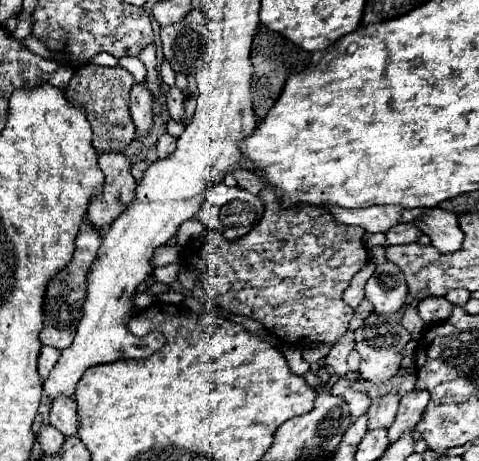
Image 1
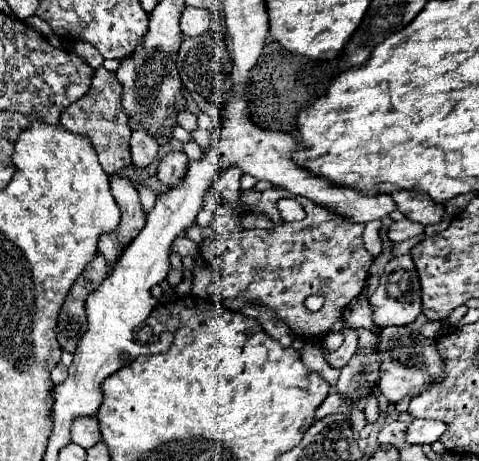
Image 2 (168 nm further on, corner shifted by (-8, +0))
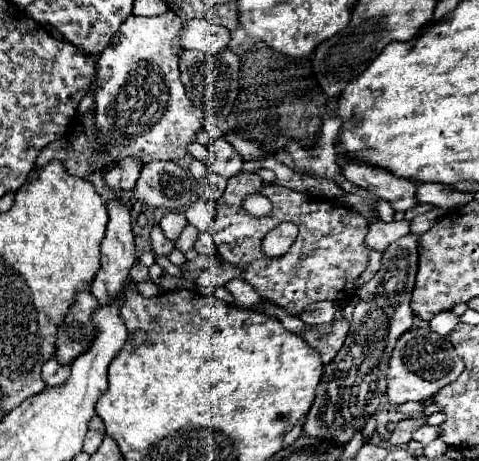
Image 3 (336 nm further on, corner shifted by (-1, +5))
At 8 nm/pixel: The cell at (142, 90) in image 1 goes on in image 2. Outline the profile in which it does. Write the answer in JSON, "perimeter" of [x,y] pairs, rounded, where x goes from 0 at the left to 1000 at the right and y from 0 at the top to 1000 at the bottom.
{"perimeter":[[[280,284],[271,302],[271,332],[276,332],[276,362],[280,367],[305,367],[330,332],[330,310],[317,293],[305,293],[305,284]]]}

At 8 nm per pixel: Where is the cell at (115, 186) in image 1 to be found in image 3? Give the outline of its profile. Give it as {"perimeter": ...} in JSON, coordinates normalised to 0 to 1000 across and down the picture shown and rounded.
{"perimeter":[[[232,434],[223,443],[228,456],[228,486],[223,486],[223,512],[219,525],[211,534],[211,581],[203,590],[203,599],[190,612],[190,629],[198,638],[198,646],[211,655],[219,655],[219,646],[228,646],[228,638],[244,638],[244,629],[253,629],[253,620],[261,616],[261,607],[269,603],[269,581],[282,568],[282,512],[278,512],[278,486],[273,486],[273,464],[261,438],[253,434]]]}

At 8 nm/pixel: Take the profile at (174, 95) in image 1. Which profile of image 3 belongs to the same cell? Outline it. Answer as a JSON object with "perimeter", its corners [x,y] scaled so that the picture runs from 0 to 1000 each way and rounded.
{"perimeter":[[[453,299],[453,304],[441,308],[436,330],[441,330],[441,338],[445,338],[445,360],[441,360],[441,369],[445,369],[449,377],[470,382],[470,386],[482,386],[482,382],[495,382],[495,377],[503,373],[503,364],[507,364],[507,343],[491,330],[491,321],[486,321],[478,308]]]}

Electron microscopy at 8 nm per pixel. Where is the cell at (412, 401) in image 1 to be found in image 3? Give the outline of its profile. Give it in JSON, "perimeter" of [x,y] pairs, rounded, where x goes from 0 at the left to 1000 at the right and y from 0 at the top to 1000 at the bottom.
{"perimeter":[[[875,924],[866,937],[862,937],[862,954],[871,954],[871,959],[879,959],[879,963],[896,963],[896,959],[904,959],[912,946],[916,946],[916,937],[921,937],[921,928],[916,924]]]}

